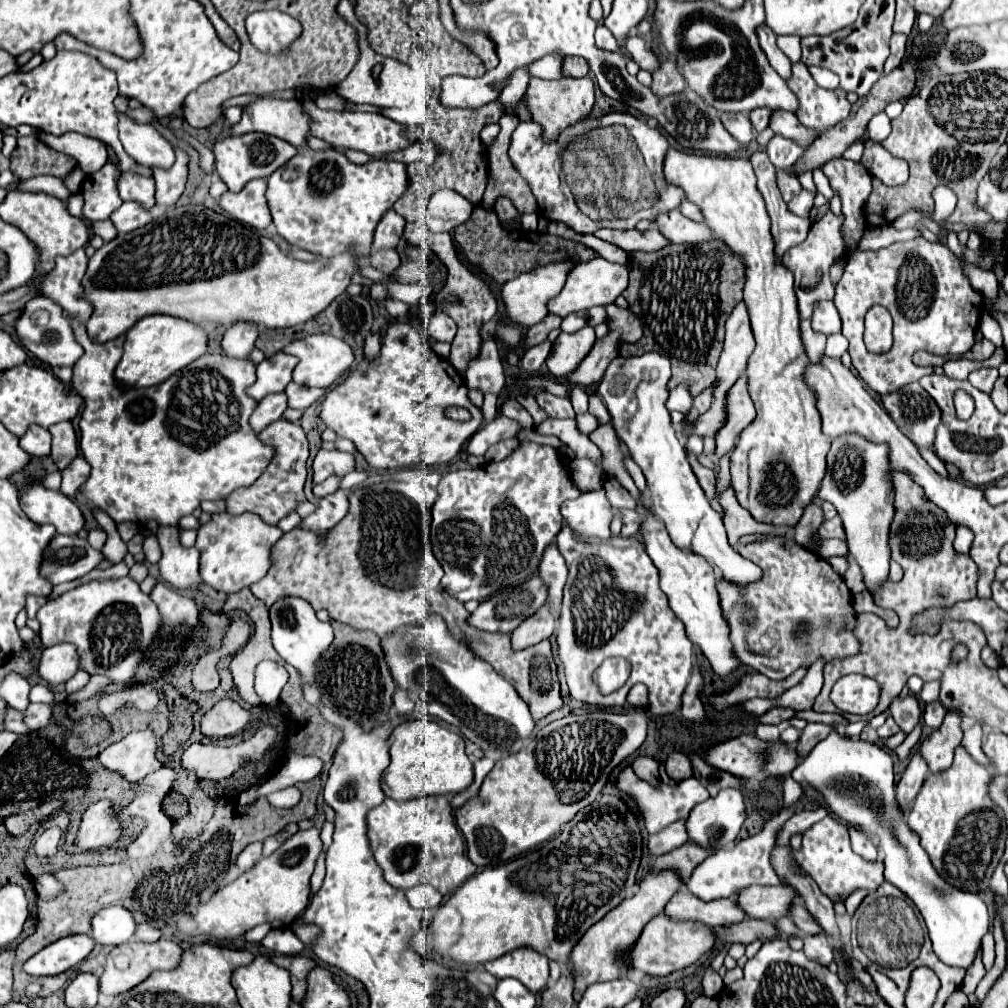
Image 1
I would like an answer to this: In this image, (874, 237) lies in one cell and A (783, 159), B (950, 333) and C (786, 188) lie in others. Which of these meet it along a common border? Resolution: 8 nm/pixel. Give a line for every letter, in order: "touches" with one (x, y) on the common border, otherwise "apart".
A: apart
B: touches (888, 245)
C: apart

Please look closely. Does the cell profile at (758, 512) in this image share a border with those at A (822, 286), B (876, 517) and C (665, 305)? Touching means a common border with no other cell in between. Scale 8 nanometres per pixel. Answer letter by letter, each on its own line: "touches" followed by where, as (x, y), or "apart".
A: touches (793, 287)
B: touches (825, 467)
C: touches (741, 260)

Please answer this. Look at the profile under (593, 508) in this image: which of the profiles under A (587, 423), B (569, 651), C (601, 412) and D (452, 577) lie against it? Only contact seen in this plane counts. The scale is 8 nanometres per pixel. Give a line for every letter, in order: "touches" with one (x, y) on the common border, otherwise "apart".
A: apart
B: touches (588, 538)
C: apart
D: touches (563, 503)

